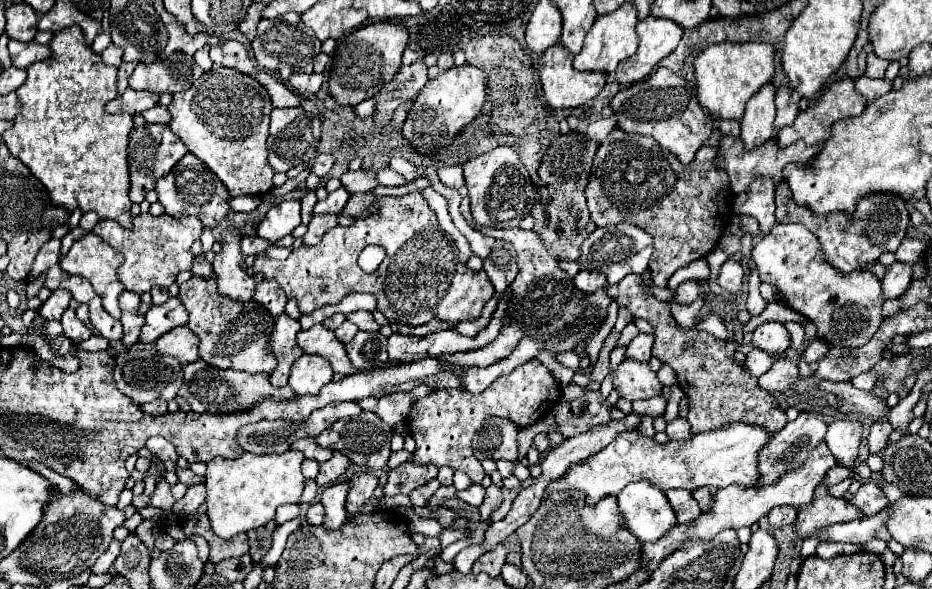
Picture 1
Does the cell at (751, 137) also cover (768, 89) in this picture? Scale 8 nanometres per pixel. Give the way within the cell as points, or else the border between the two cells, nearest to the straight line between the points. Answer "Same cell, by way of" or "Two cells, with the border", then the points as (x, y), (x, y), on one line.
Same cell, by way of (759, 113)

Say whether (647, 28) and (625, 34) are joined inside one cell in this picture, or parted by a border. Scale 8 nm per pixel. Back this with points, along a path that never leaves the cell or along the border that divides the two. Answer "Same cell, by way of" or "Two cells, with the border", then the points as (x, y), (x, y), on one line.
Two cells, with the border (614, 76), (619, 64), (624, 59), (629, 59), (632, 55), (635, 55), (638, 50), (637, 24), (639, 20)

